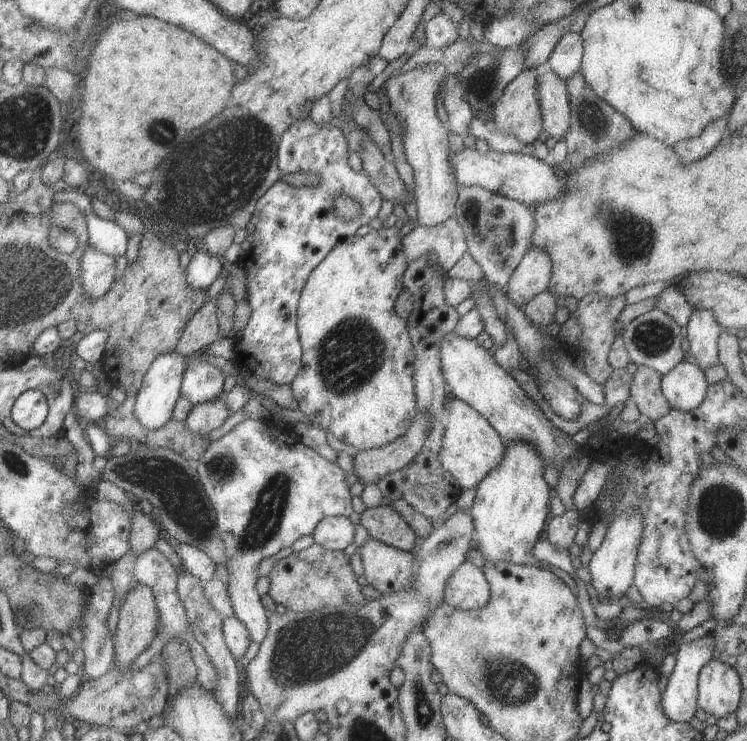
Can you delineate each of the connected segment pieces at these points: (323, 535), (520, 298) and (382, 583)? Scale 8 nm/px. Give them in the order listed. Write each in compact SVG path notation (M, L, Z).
M346 516L324 518L316 524L312 535L315 542L326 550L344 551L354 540L354 524Z
M530 248L508 280L507 297L518 308L522 308L534 296L548 289L550 276L552 276L552 262L548 258L548 252L540 248Z
M369 536L360 546L360 556L368 585L382 595L408 590L412 586L412 552L388 546Z

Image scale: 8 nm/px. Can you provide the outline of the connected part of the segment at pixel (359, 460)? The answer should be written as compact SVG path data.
M417 412L416 418L410 424L410 428L406 430L406 434L403 434L400 438L396 438L394 442L389 442L386 446L377 449L358 450L353 458L353 473L358 477L358 480L362 481L364 485L367 485L378 483L380 478L384 478L386 474L404 468L404 466L410 464L416 458L416 454L424 446L424 440L426 440L430 428L432 428L432 422L428 422L428 414Z

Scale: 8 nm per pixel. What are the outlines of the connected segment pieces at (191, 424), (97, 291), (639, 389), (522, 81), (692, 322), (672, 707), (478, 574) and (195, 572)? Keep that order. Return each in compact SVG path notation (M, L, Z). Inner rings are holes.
M222 392L214 400L208 400L208 402L193 406L188 418L185 420L186 428L192 434L206 436L215 428L222 426L232 414L226 403L226 395L226 392Z
M88 246L81 258L80 278L84 292L88 292L92 301L102 298L116 277L116 260L92 246Z
M637 366L630 386L631 399L636 403L642 418L656 421L671 409L661 389L663 375L648 366Z
M525 68L508 83L500 100L494 104L492 125L488 125L490 128L494 128L506 136L516 136L525 145L533 144L538 140L538 136L544 130L542 110L540 110L540 102L538 102L538 76L536 69Z
M693 309L684 333L690 344L690 354L701 369L719 364L718 339L723 330L712 310Z
M714 634L704 635L699 639L680 645L676 653L676 665L671 673L666 690L662 693L662 710L670 720L688 723L694 717L694 712L698 710L698 680L700 670L706 666L713 658L714 648L716 648L716 638Z
M464 561L456 568L444 588L444 601L461 610L478 610L486 606L490 597L489 577L482 568L476 567L470 561Z
M167 538L167 540L178 555L182 566L192 576L196 576L204 583L216 578L216 564L208 554L189 544L178 542L176 539Z

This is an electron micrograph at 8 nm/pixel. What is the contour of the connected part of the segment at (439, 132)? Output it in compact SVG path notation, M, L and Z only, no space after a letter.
M430 63L420 65L408 72L394 73L390 75L385 82L386 95L389 97L391 111L400 118L400 127L402 130L402 142L405 149L405 154L408 164L412 166L415 180L415 202L417 206L418 225L422 227L438 226L441 222L455 216L456 203L459 195L459 184L456 180L456 174L450 170L449 149L449 129L446 124L438 119L436 113L436 99L441 87L442 79L447 76L448 72L453 69L448 69L442 64Z

